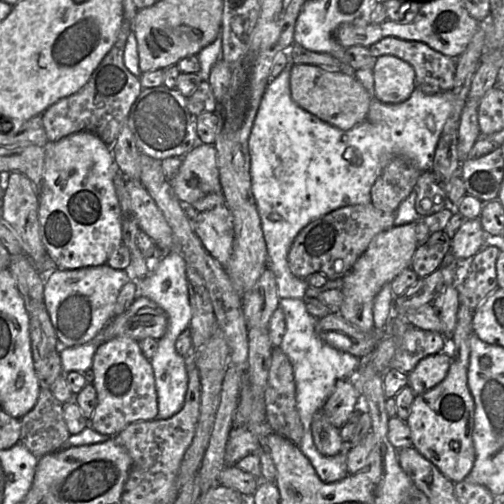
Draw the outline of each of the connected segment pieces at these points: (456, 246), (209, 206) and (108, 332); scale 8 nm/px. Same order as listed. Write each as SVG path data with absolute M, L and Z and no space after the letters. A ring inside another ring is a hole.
M479 218L468 219L452 236L450 251L457 260L470 260L487 244L487 237Z
M209 194L184 209L205 250L224 268L233 251L234 229L223 194Z
M138 297L122 314L113 317L99 333L96 341L126 337L135 341L153 338L158 341L166 333L168 317L156 303L145 297Z

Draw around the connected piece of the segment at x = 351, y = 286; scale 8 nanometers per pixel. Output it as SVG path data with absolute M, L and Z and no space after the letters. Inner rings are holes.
M416 223L393 226L376 235L352 269L342 277L343 302L338 312L359 330L373 331L375 328L373 305L376 295L383 286L391 283L401 271L411 267L417 247Z

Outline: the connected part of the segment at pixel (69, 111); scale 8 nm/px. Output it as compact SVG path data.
M124 20L115 43L94 69L84 87L60 99L41 114L48 142L56 142L70 134L87 131L97 135L106 145L113 145L121 128L127 125L130 108L142 91L140 79L126 68L123 61L126 40L131 31L131 22Z

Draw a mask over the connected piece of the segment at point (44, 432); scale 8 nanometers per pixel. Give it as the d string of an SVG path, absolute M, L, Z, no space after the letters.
M40 389L35 406L20 418L20 443L42 457L58 451L71 436L64 421L63 404L50 389Z

